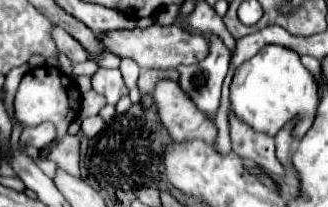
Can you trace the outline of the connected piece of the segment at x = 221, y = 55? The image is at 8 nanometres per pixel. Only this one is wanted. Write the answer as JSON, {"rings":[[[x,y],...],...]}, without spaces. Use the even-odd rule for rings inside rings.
{"rings":[[[207,33],[207,39],[211,39],[209,55],[197,65],[177,67],[177,71],[181,73],[181,89],[197,103],[201,111],[205,111],[209,117],[215,117],[231,51],[225,47],[219,35]]]}

